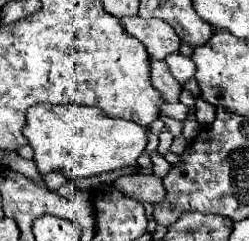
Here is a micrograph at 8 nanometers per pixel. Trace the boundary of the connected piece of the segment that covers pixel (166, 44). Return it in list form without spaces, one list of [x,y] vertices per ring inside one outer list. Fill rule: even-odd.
[[[126,17],[120,23],[124,31],[128,31],[128,35],[144,43],[152,59],[166,59],[170,53],[176,53],[182,45],[180,37],[176,37],[176,31],[166,21]]]

